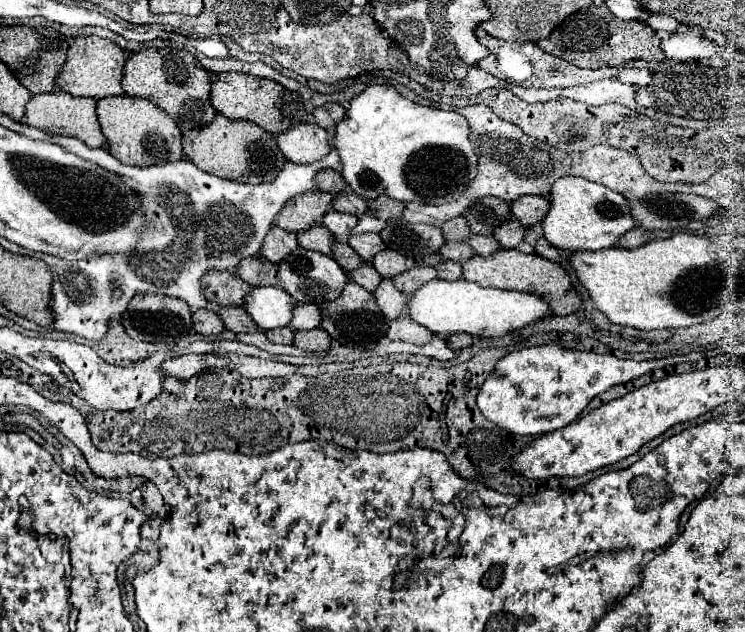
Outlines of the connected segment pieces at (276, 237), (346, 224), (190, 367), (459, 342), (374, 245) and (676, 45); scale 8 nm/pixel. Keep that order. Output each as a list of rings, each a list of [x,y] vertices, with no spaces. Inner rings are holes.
[[[271,228],[263,248],[261,248],[261,256],[269,262],[279,264],[285,256],[289,256],[293,250],[297,248],[297,236],[295,234],[287,234],[287,230],[279,230],[279,228]]]
[[[329,210],[329,212],[325,214],[325,218],[323,218],[323,224],[331,230],[331,234],[333,234],[335,238],[343,238],[343,236],[349,236],[349,232],[355,228],[357,216]]]
[[[185,354],[181,358],[171,358],[163,364],[165,376],[177,378],[191,378],[193,374],[207,370],[207,368],[225,368],[231,366],[229,358],[215,356],[215,354]]]
[[[451,334],[451,336],[447,336],[447,344],[449,344],[451,350],[457,352],[457,350],[461,350],[461,348],[471,346],[471,344],[473,344],[473,338],[467,336],[467,334]]]
[[[361,234],[361,236],[349,236],[349,246],[365,260],[371,262],[377,252],[385,250],[385,244],[379,234]]]
[[[683,24],[677,32],[673,32],[671,38],[661,40],[661,50],[663,50],[665,58],[679,60],[679,62],[713,58],[715,54],[725,56],[725,48],[721,48],[719,44],[715,44],[715,42],[699,36],[687,24]]]

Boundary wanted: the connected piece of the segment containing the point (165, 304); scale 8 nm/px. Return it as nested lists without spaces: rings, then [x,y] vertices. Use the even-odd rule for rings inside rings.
[[[155,294],[133,296],[127,312],[123,314],[121,324],[131,338],[139,338],[139,340],[145,340],[145,342],[177,344],[181,336],[187,336],[189,332],[193,332],[191,308],[183,300],[169,298],[169,296],[155,296]]]

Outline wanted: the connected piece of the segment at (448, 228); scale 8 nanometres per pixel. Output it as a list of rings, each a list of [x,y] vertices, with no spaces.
[[[457,216],[457,218],[451,218],[443,224],[443,236],[447,242],[453,242],[453,240],[461,240],[461,242],[467,242],[471,238],[471,230],[469,230],[469,224],[463,216]]]

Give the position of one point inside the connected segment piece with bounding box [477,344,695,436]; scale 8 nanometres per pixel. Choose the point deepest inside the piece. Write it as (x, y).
(536, 390)

